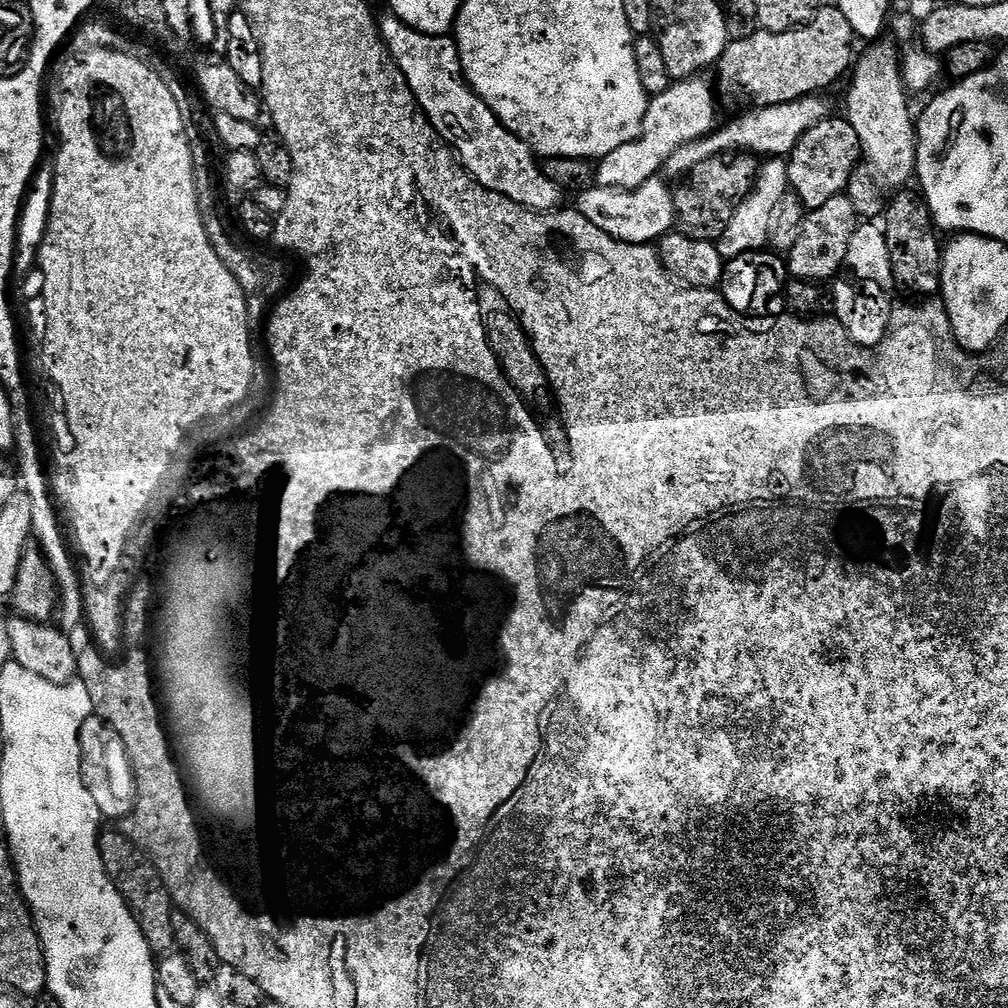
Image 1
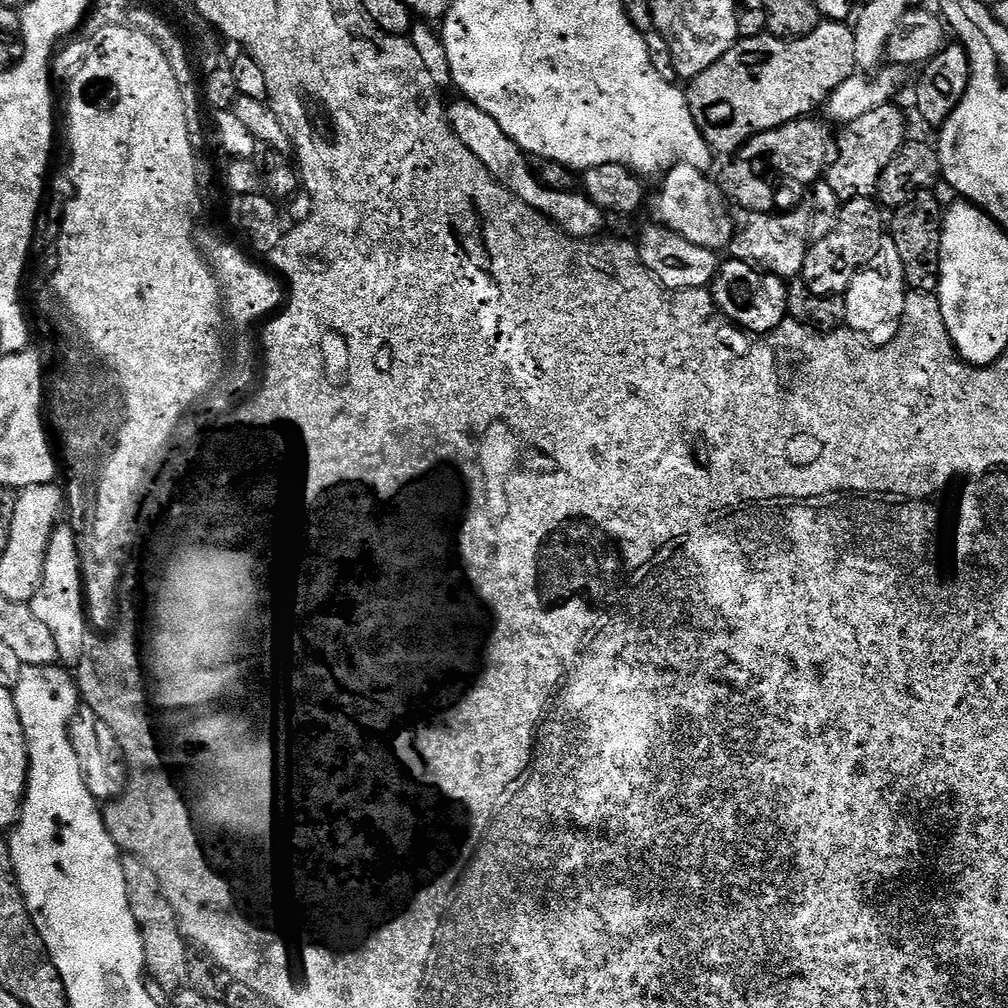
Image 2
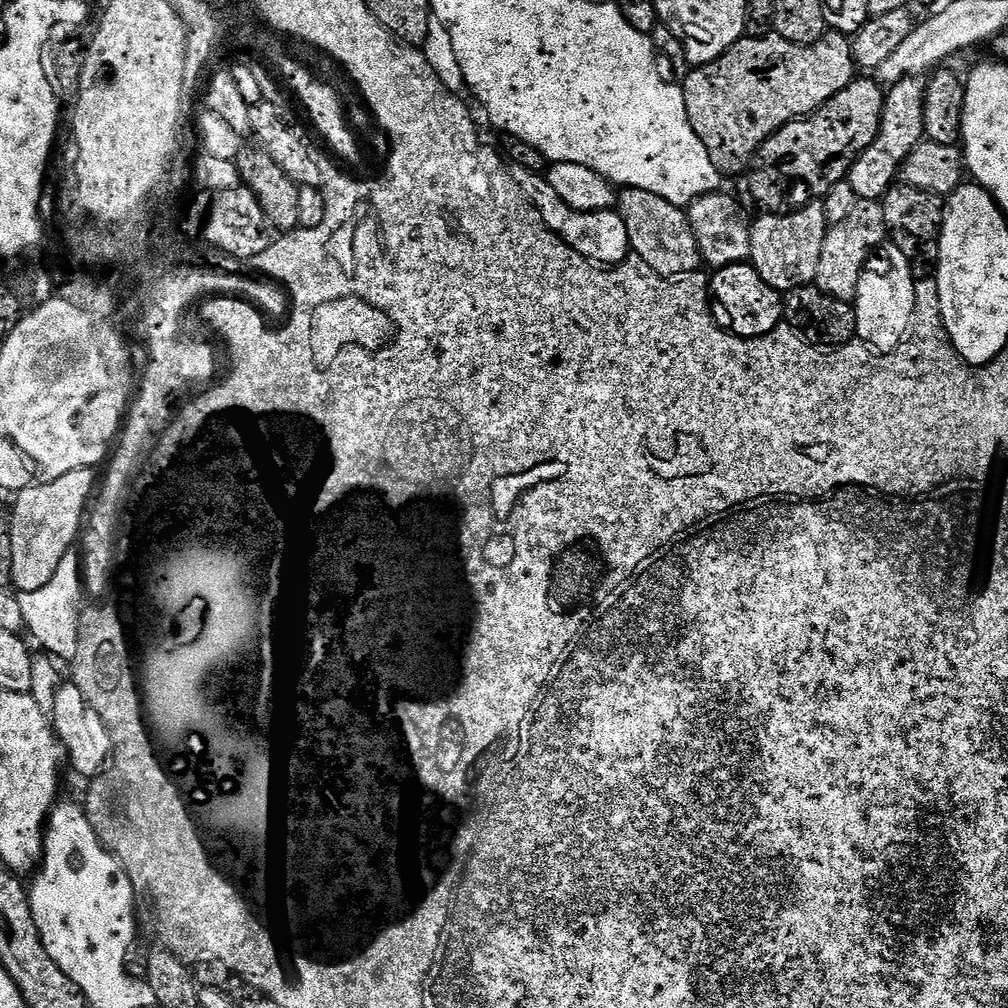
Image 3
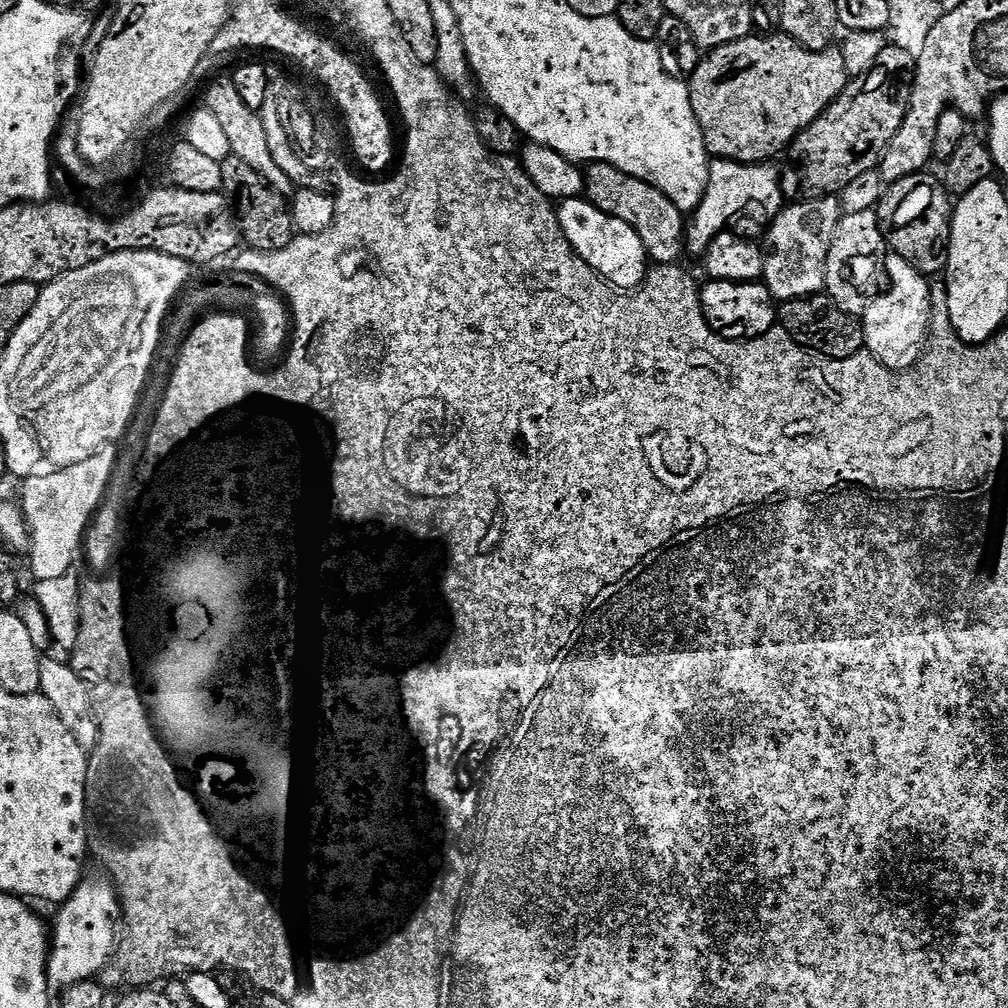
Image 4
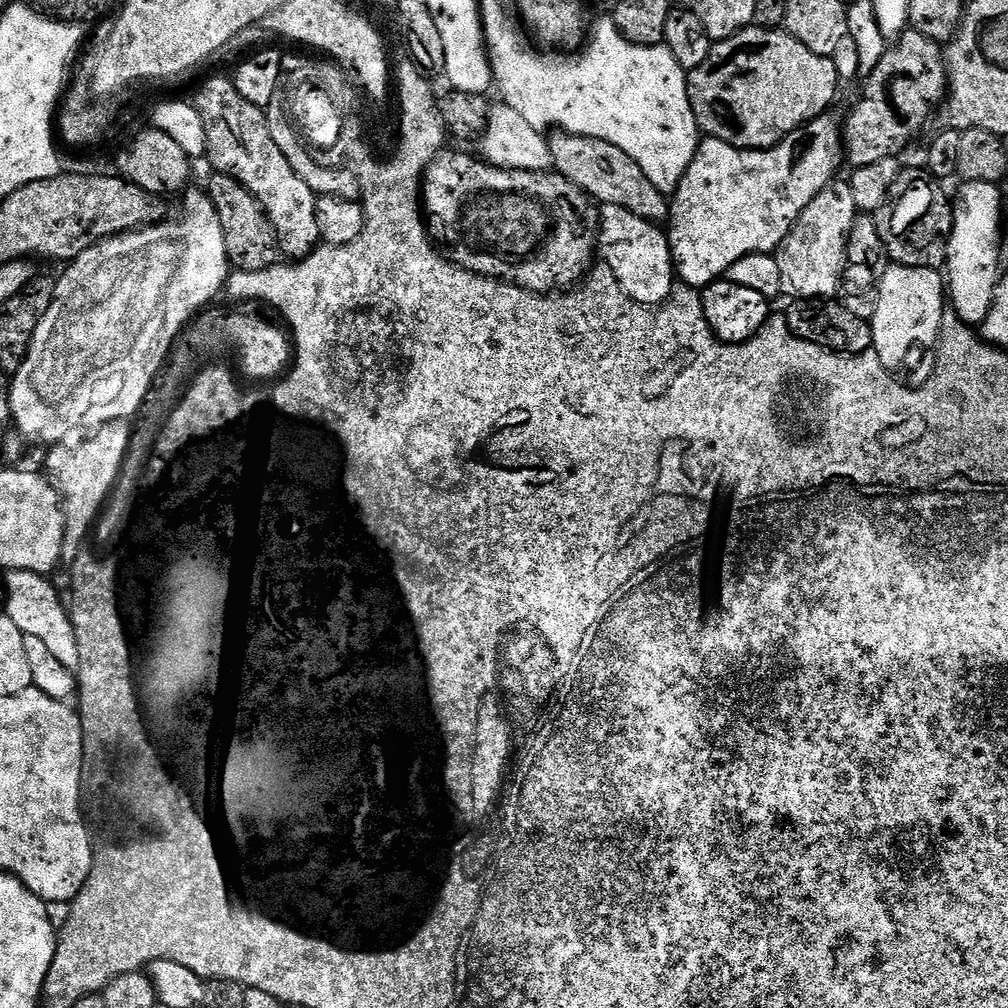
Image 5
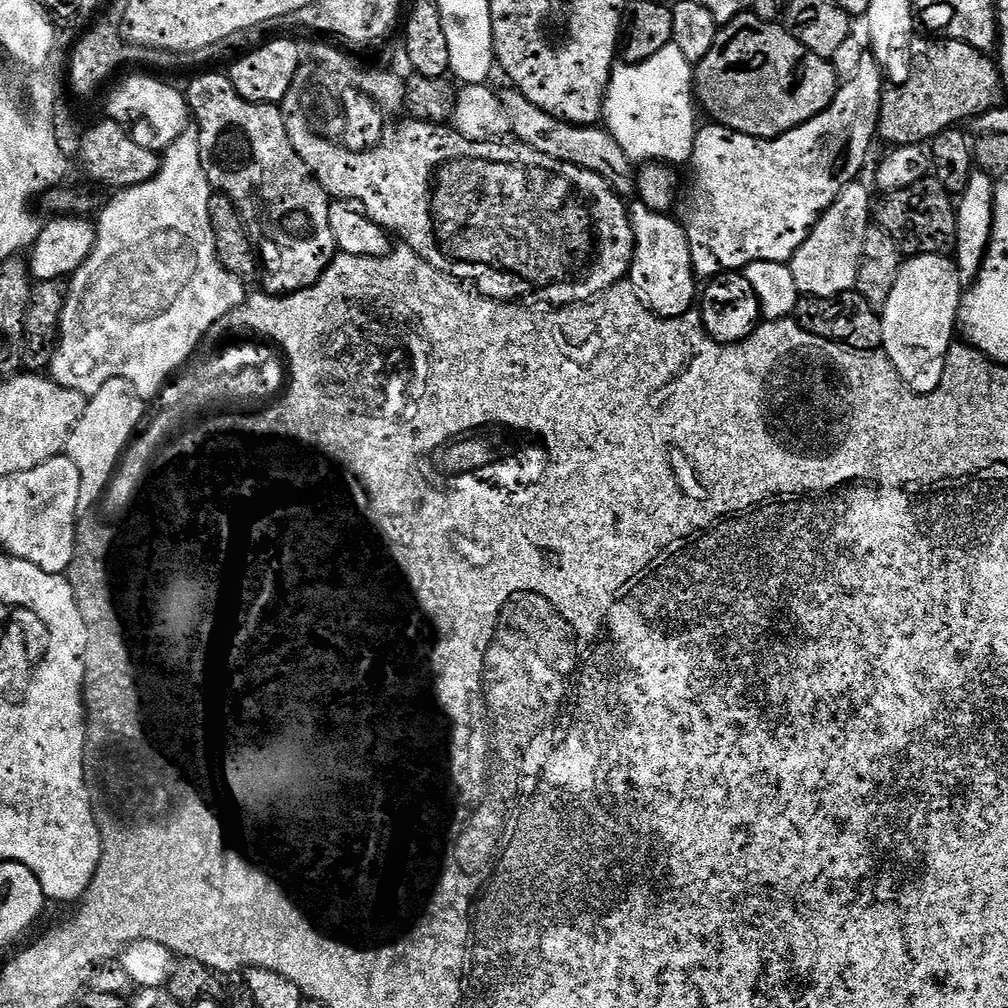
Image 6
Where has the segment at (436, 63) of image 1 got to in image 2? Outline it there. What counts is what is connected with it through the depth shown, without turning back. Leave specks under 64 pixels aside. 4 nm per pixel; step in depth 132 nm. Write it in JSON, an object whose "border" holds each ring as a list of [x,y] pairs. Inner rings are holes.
{"border":[[[456,98],[448,108],[448,120],[466,150],[470,150],[470,154],[474,154],[474,158],[478,158],[478,162],[482,162],[486,170],[490,170],[492,177],[499,184],[515,194],[523,204],[541,212],[561,232],[578,240],[596,238],[603,233],[600,231],[604,228],[605,212],[579,191],[559,192],[546,187],[536,175],[526,153],[506,135],[502,126],[498,126],[498,122],[494,122],[494,118],[490,118],[490,114],[486,114],[468,100]]]}

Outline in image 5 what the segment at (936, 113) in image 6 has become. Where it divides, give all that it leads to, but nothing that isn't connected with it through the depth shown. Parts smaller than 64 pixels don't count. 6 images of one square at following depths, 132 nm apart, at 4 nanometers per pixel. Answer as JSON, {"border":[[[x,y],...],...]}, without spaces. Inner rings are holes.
{"border":[[[905,30],[900,39],[885,51],[882,62],[867,73],[864,89],[852,108],[852,113],[842,124],[844,156],[853,169],[879,162],[887,156],[895,157],[911,142],[912,136],[920,132],[924,119],[937,111],[942,97],[946,92],[946,69],[942,63],[942,48],[937,41],[926,38],[921,32]]]}

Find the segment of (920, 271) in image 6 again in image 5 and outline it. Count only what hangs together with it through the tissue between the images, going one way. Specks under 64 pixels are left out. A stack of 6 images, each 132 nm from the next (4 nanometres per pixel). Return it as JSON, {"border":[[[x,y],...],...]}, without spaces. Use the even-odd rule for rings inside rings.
{"border":[[[892,264],[882,274],[875,289],[876,309],[870,315],[872,326],[872,348],[880,364],[890,370],[897,370],[907,360],[912,360],[923,348],[931,349],[940,337],[942,314],[946,310],[946,280],[935,268],[907,268],[901,264]]]}

